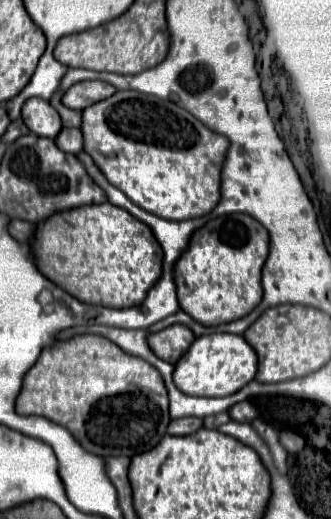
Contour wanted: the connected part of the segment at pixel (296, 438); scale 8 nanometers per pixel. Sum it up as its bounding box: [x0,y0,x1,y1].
[279,431,305,453]

